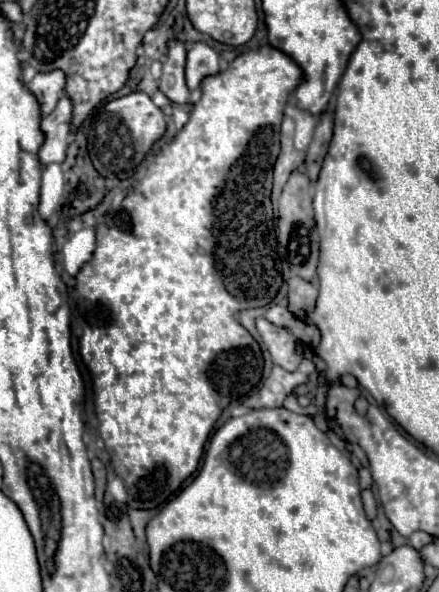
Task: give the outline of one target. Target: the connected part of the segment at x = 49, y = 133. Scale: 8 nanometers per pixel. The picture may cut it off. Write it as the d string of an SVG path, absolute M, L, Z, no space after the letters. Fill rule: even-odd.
M63 96L57 108L51 114L47 114L41 124L45 132L45 144L39 150L39 160L43 164L65 160L65 150L69 146L71 136L71 120L73 120L73 102L69 96Z

